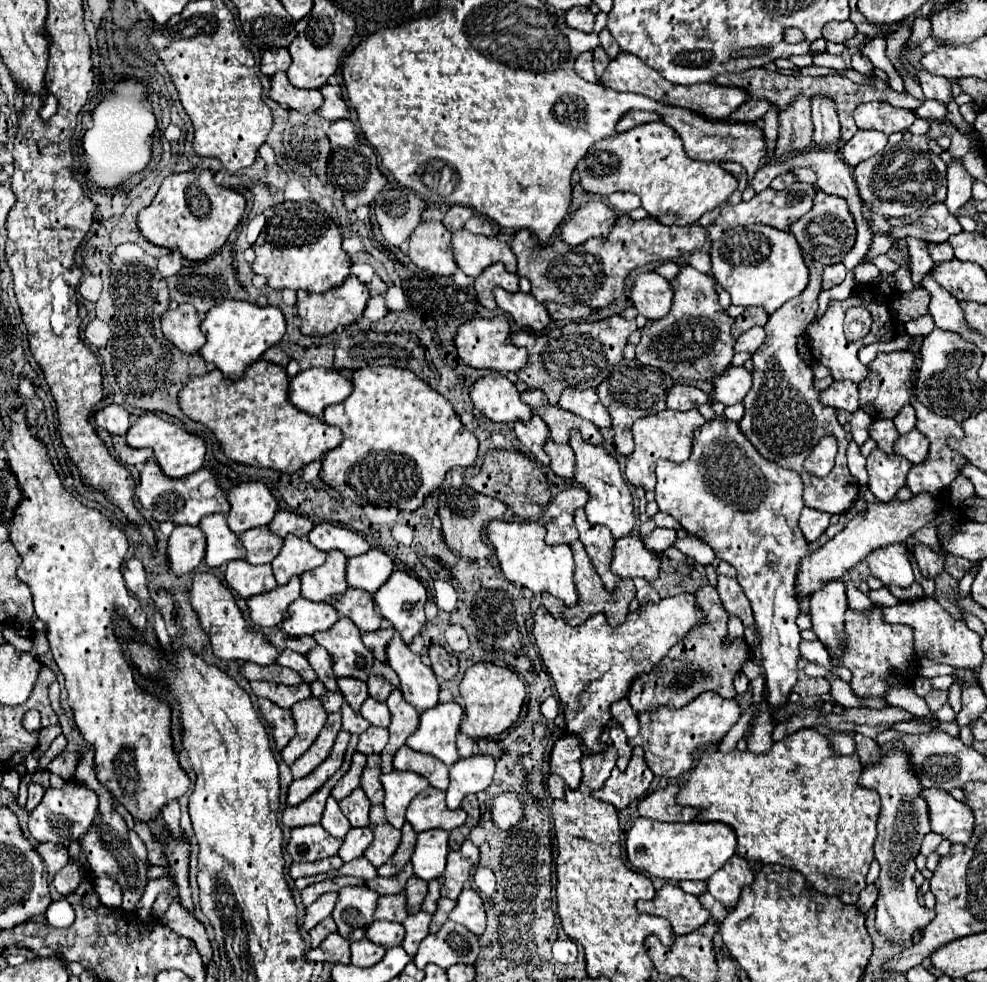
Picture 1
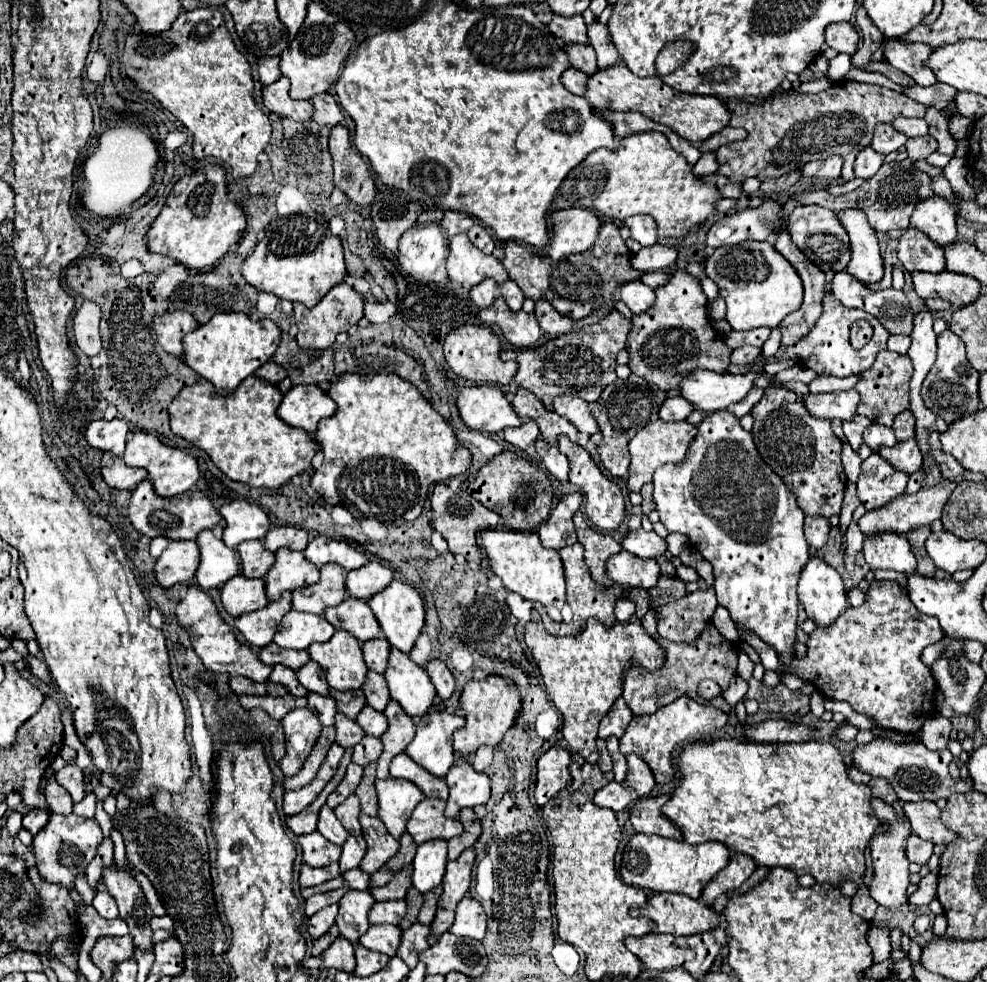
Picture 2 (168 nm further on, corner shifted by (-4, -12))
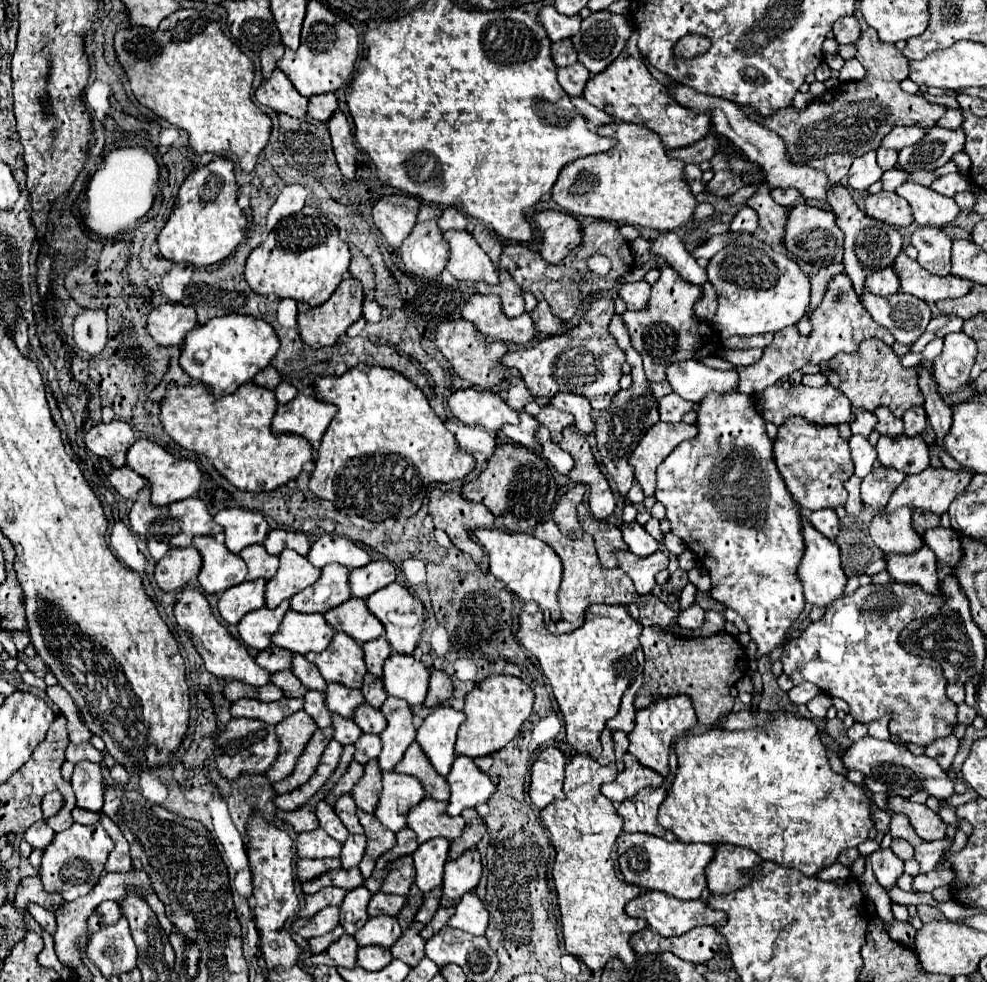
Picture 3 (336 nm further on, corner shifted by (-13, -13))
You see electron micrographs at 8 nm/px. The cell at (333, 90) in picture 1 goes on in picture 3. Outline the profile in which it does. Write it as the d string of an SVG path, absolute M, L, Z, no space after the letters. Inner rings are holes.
M324 93L318 97L310 97L308 111L318 121L330 121L330 117L338 111L338 99L334 93Z

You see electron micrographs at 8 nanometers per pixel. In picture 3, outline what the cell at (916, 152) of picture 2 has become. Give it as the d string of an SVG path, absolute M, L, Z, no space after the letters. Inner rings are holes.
M932 127L928 129L926 137L918 145L902 149L898 157L898 165L908 173L914 173L920 169L934 171L944 163L948 163L954 153L962 151L964 143L966 143L966 133L962 127L958 129Z

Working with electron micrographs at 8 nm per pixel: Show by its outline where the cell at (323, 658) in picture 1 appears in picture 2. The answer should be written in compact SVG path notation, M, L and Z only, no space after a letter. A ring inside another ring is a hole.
M309 660L307 664L303 664L297 670L297 680L309 692L315 692L315 694L321 694L321 696L327 696L329 694L329 686L325 684L325 676L323 676L321 668L317 668L317 664L313 664L313 660Z

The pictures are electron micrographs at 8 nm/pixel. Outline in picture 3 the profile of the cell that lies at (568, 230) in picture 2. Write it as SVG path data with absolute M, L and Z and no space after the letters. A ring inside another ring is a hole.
M540 211L536 223L542 231L540 255L548 263L558 263L574 247L582 243L582 223L578 217L564 211Z

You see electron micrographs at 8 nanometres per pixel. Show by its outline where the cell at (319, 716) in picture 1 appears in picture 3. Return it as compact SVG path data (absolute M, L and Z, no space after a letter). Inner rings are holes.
M298 711L294 715L286 717L284 721L280 721L276 725L276 733L280 737L280 755L278 755L276 763L266 771L266 777L274 783L286 779L294 771L298 757L302 755L310 737L316 731L318 731L318 727L314 725L314 721L310 721L306 711Z

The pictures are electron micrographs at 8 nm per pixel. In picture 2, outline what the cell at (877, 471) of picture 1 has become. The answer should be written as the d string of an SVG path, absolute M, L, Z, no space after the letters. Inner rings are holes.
M875 452L863 460L863 468L857 480L857 496L865 510L875 510L885 506L891 498L905 492L907 486L905 472L897 472L891 464L885 464Z

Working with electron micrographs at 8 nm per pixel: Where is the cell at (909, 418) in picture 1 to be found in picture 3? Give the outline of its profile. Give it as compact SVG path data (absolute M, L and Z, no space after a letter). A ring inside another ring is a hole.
M914 407L914 409L908 409L908 411L904 413L902 421L904 421L904 433L906 433L908 437L916 437L916 435L920 435L920 433L924 431L924 427L926 427L926 413L924 413L922 407Z

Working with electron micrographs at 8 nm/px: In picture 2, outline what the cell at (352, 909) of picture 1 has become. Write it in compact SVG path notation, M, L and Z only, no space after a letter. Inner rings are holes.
M349 890L341 898L335 924L339 926L339 932L343 938L357 944L359 936L363 936L363 932L367 932L367 928L369 928L367 912L373 904L375 904L375 900L369 890Z

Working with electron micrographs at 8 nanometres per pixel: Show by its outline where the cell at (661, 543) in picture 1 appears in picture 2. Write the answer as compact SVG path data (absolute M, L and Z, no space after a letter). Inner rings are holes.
M643 528L629 530L627 536L621 540L621 546L639 558L657 558L667 550L667 542L663 538Z

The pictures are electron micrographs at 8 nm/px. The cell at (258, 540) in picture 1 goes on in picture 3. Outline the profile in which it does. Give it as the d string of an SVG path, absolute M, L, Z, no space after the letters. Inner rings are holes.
M250 545L246 549L242 549L240 557L246 561L248 565L248 579L254 581L258 577L262 579L272 579L276 569L278 569L278 557L276 555L268 555L264 545Z

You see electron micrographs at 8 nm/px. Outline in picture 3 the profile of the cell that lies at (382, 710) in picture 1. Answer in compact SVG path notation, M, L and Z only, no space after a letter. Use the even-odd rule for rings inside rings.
M360 705L354 713L354 721L360 725L364 733L374 733L380 735L382 729L386 729L386 719L382 717L380 709L374 709L372 705Z

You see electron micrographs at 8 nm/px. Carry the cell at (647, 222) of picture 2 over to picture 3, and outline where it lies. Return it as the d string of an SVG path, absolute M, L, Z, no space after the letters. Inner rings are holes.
M660 233L650 243L650 251L654 255L662 255L670 267L678 271L678 275L690 283L704 285L706 281L706 269L702 269L694 257L684 249L682 239L676 233Z

